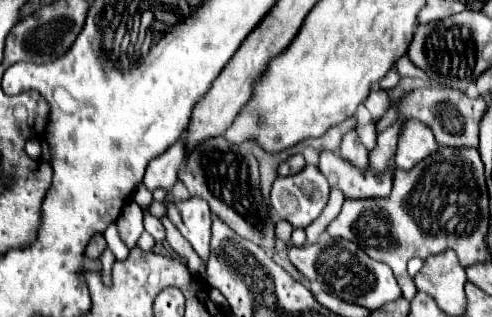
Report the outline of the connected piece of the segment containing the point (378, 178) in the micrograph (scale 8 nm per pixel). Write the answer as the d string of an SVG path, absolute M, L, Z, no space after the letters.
M323 150L317 168L327 178L331 188L339 188L345 198L357 200L357 198L389 196L391 184L393 184L395 162L391 158L383 172L377 172L371 164L365 170L359 170L357 166L341 158L339 152Z

